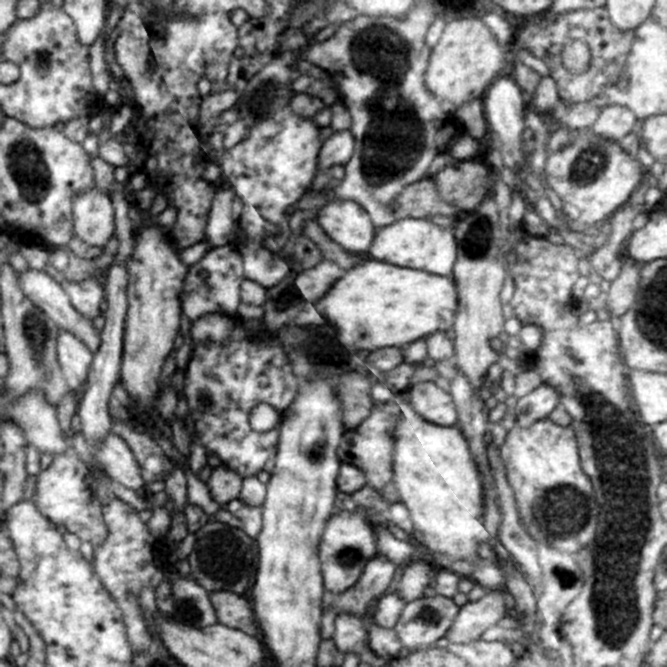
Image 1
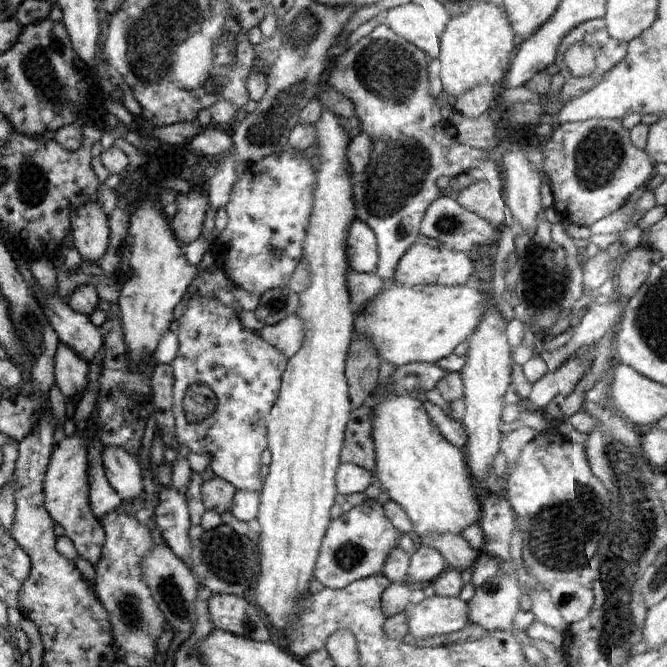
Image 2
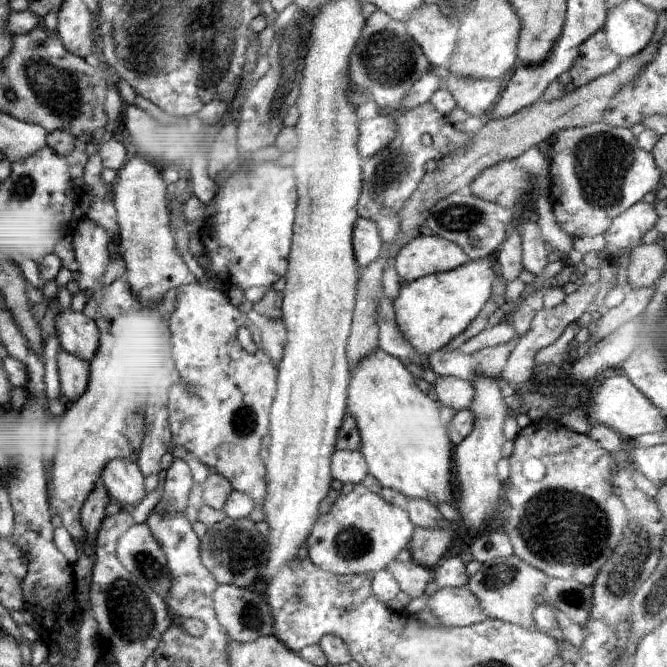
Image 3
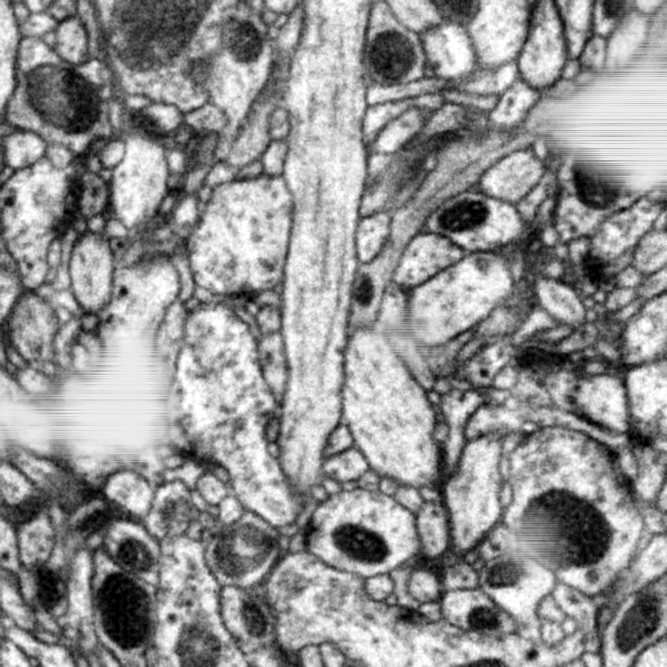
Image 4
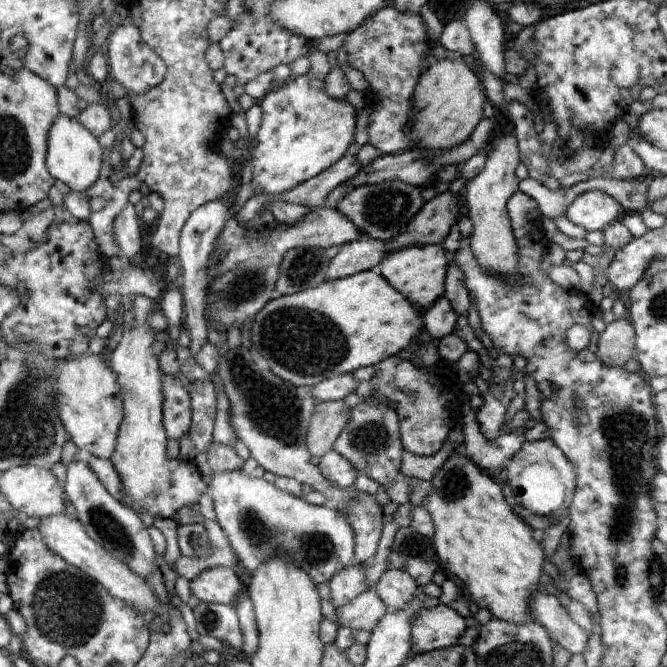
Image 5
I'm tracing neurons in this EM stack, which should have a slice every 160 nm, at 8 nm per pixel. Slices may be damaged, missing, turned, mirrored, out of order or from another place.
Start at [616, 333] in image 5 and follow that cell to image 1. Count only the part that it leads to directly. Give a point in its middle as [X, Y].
[623, 292]

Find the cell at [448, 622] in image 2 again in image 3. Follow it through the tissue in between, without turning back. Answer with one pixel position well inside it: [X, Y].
[451, 607]

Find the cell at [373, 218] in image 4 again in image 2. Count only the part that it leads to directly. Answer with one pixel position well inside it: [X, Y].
[362, 249]

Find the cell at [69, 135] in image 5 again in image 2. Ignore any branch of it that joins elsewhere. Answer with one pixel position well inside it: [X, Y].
[91, 225]

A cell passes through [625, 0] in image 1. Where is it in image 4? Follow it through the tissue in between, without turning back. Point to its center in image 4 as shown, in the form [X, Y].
[625, 45]

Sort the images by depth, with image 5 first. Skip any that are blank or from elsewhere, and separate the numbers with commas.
5, 1, 2, 3, 4

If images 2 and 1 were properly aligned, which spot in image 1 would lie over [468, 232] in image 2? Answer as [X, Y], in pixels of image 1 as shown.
[459, 212]

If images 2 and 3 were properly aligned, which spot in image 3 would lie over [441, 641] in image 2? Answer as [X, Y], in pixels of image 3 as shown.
[438, 631]

